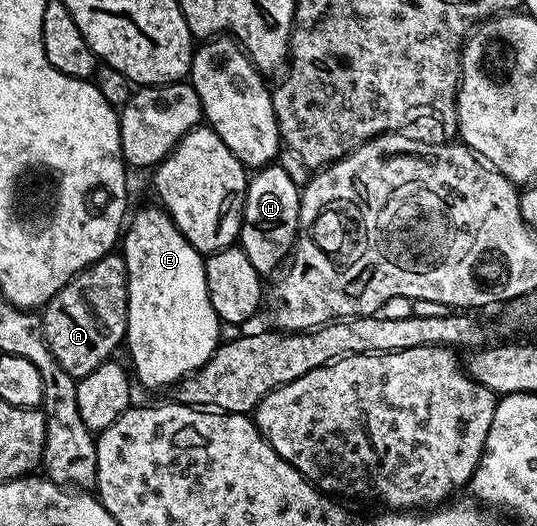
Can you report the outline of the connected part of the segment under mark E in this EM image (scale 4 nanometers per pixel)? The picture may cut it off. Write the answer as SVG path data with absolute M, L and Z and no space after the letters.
M158 205L155 206L147 206L135 215L132 213L129 225L121 238L121 253L127 269L125 350L131 353L130 365L137 382L139 377L140 384L148 386L151 390L157 389L158 386L170 388L182 378L200 370L211 359L216 346L220 345L220 320L215 315L215 309L207 295L207 267L204 255L195 250L189 240L185 240L183 233L175 227L171 215Z

